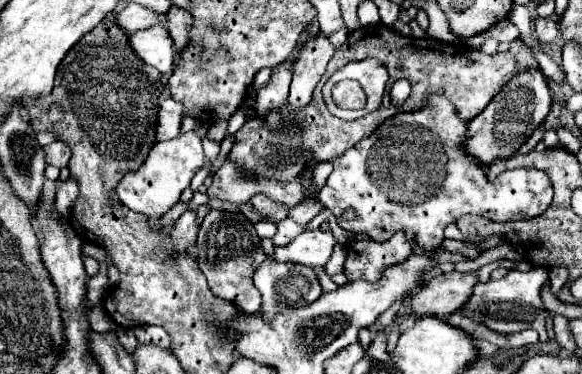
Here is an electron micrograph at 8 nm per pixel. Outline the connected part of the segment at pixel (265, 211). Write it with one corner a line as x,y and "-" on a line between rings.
255,194
255,196
249,200
249,204
251,204
253,210
261,216
261,220
273,222
273,224
283,222
283,220
287,218
287,214
289,214
289,206
279,204
279,202
275,202
275,200
271,200
271,198
263,196
263,194

